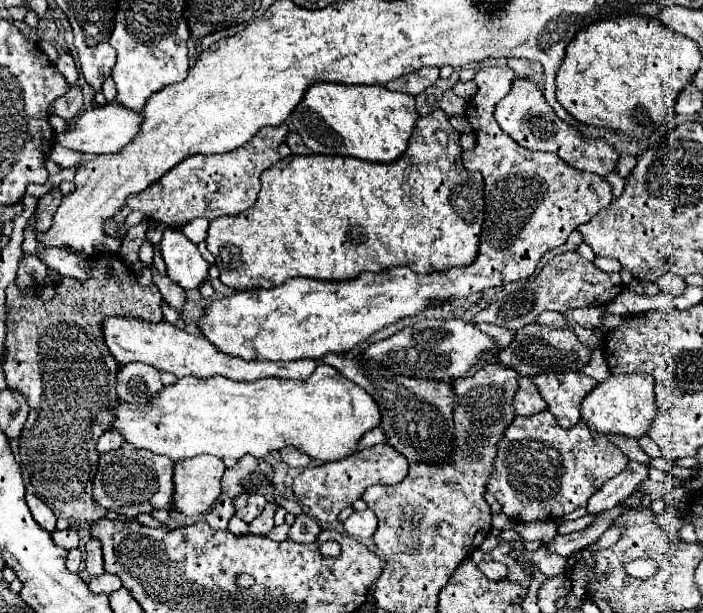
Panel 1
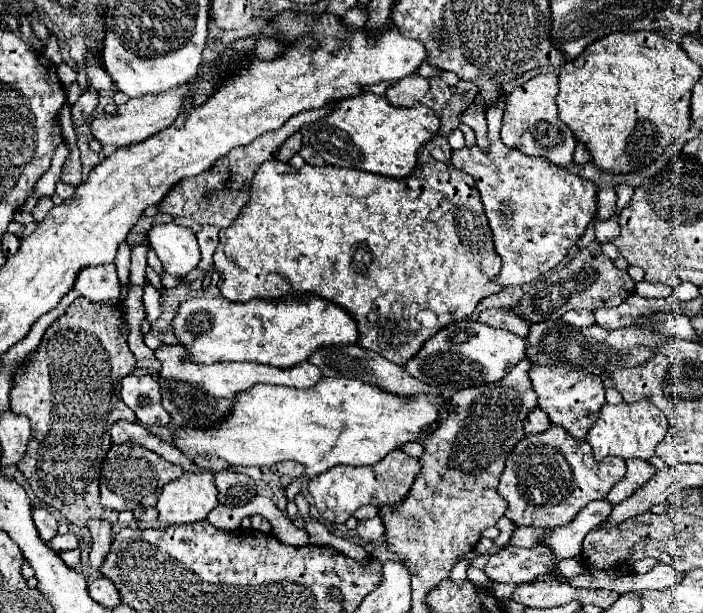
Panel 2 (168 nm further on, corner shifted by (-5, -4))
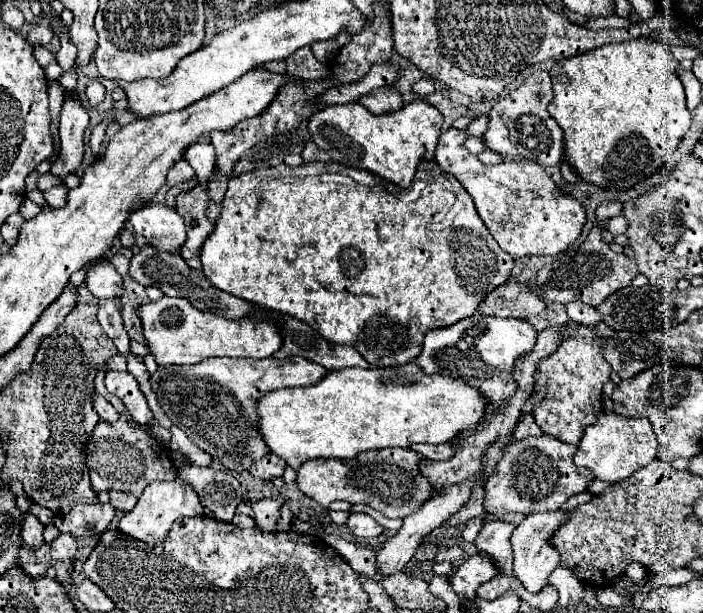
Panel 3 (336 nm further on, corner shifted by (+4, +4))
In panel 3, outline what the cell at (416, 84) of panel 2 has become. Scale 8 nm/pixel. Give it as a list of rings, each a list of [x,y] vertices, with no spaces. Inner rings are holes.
[[[390,84],[390,86],[382,86],[382,88],[376,88],[374,92],[366,94],[360,100],[360,104],[366,106],[374,114],[384,114],[384,112],[394,112],[394,110],[402,108],[404,98],[402,98],[400,90]]]

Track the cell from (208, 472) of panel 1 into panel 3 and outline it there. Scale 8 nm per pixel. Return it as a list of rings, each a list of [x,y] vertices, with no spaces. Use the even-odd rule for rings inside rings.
[[[180,476],[172,482],[156,480],[144,490],[138,504],[130,512],[124,514],[124,518],[118,522],[118,530],[138,540],[158,544],[166,538],[166,532],[170,532],[174,520],[184,518],[184,516],[202,516],[202,504],[196,490],[188,482],[184,482]]]

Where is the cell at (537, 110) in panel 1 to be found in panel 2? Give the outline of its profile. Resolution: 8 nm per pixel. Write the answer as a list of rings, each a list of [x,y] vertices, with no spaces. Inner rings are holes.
[[[539,74],[527,84],[515,88],[505,98],[501,140],[507,148],[515,148],[527,156],[545,158],[551,164],[565,168],[573,160],[577,138],[573,138],[569,126],[557,116],[557,104],[555,104],[557,88],[559,88],[557,74]]]

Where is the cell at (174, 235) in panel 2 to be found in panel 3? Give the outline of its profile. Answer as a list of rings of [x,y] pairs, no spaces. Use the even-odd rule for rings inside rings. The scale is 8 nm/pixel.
[[[146,204],[128,220],[136,234],[142,234],[148,244],[162,252],[178,254],[186,242],[186,228],[180,214],[166,204]]]

